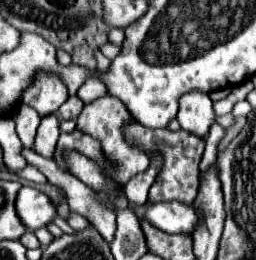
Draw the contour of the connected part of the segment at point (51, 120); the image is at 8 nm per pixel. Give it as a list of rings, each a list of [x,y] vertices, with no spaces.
[[[50,114],[46,118],[42,118],[38,132],[36,132],[36,140],[34,140],[34,148],[40,156],[44,158],[52,158],[56,152],[56,142],[58,142],[58,118],[56,114]]]

